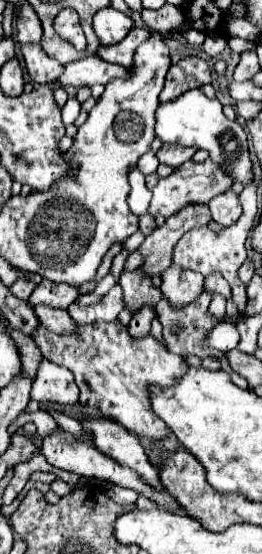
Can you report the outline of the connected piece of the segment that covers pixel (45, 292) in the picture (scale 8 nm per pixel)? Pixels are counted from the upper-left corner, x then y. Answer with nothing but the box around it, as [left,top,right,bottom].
[28,279,80,309]

